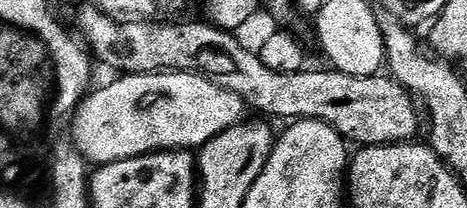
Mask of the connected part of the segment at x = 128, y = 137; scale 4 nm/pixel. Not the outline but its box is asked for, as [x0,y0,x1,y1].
[70,73,246,167]

